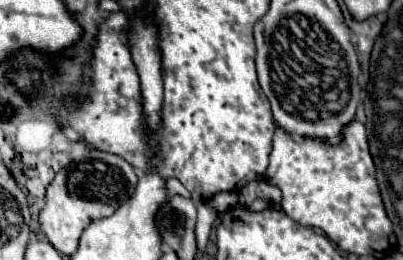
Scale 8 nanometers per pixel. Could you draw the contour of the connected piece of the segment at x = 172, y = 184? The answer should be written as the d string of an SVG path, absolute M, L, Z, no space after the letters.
M168 178L164 184L166 184L166 190L168 190L168 196L176 196L176 194L180 194L180 196L188 198L188 190L186 190L176 178Z

